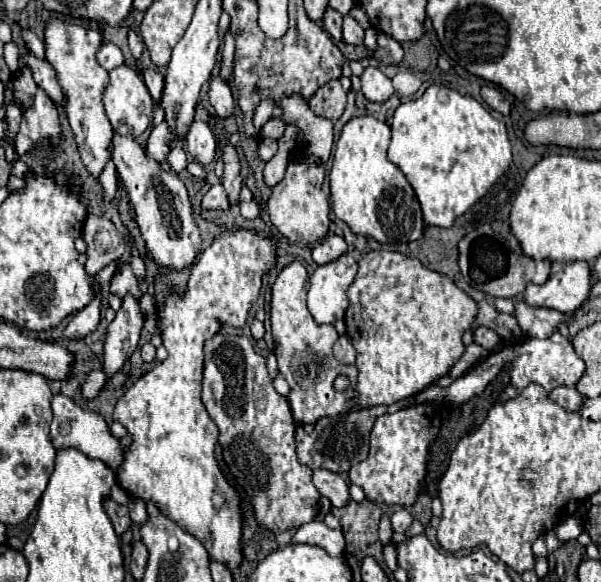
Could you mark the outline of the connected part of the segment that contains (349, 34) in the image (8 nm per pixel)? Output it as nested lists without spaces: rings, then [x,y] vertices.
[[[345,16],[343,20],[343,40],[353,46],[363,44],[363,28],[351,16]]]

